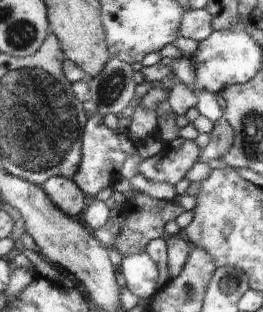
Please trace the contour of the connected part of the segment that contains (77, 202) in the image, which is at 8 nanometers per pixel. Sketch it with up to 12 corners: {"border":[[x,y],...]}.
{"border":[[74,179],[43,187],[68,216],[82,218],[90,196]]}

